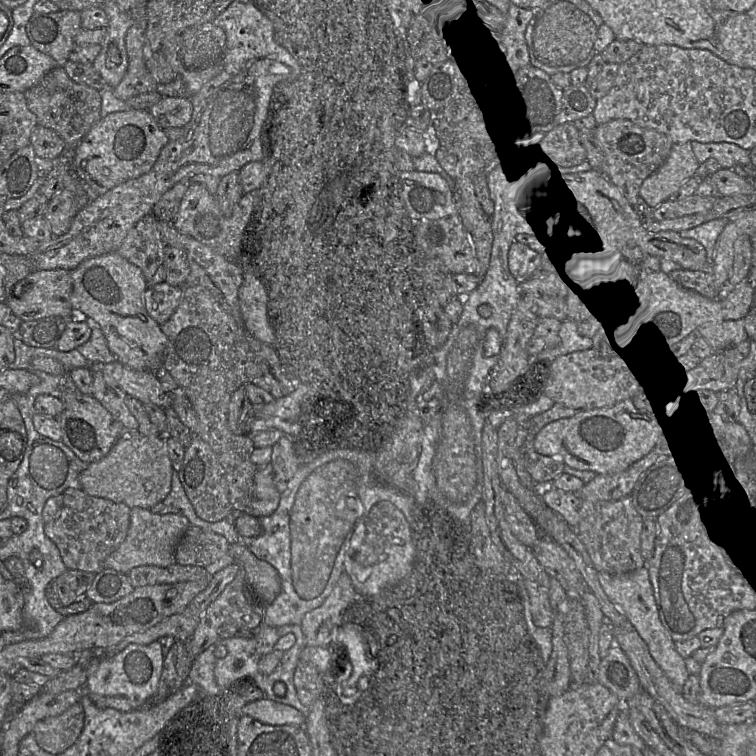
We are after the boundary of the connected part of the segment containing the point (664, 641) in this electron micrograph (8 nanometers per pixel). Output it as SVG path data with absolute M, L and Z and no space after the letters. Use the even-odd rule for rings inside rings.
M647 564L626 574L609 574L605 571L598 571L598 578L611 602L625 613L629 622L646 642L654 660L671 683L682 692L684 683L690 674L685 659L677 652L675 641L660 619Z

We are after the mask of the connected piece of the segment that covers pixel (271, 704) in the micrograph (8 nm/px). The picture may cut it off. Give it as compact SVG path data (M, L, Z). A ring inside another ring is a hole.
M267 698L248 702L241 710L241 716L244 715L274 726L304 726L306 722L298 709Z

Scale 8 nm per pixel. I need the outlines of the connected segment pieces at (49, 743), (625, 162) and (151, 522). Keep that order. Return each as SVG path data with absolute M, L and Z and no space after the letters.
M80 702L58 716L38 721L33 733L41 749L50 754L61 754L77 742L83 727L84 709Z
M623 119L596 125L592 134L593 144L603 155L600 172L620 189L631 206L634 205L638 200L643 181L664 163L673 142L663 133L640 127L629 120Z
M131 508L130 526L125 540L104 561L104 568L128 574L135 567L153 565L168 567L175 561L175 548L190 527L189 520L182 514L157 514L150 509Z

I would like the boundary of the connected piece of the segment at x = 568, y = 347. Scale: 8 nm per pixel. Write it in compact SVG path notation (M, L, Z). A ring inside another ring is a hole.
M575 320L562 322L559 335L560 343L554 347L546 347L537 356L532 357L532 365L538 360L552 362L559 356L592 349L594 346L594 337L580 335Z

